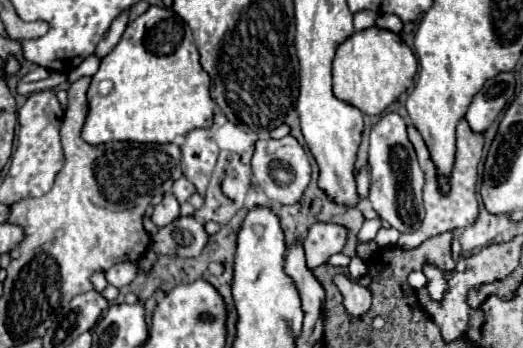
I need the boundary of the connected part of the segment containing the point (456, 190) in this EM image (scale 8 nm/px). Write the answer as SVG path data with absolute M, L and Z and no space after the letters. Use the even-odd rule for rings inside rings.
M466 117L458 123L458 129L456 129L456 161L454 161L454 167L452 167L452 173L448 177L448 193L442 191L440 183L438 183L438 169L436 169L436 163L434 159L430 157L430 151L420 135L420 131L414 127L414 125L408 125L408 139L410 143L414 145L416 149L416 155L418 155L418 161L420 161L420 167L424 171L424 177L426 177L426 183L424 183L424 189L422 189L422 201L424 201L424 209L426 209L426 217L424 217L424 231L416 231L416 233L408 233L408 235L402 235L398 239L398 245L404 247L404 249L414 249L418 247L420 243L424 243L426 239L434 237L434 235L440 235L444 231L450 231L450 229L458 229L458 227L470 227L478 221L478 197L476 197L476 181L478 181L478 163L480 163L480 157L482 157L482 147L484 147L484 133L476 133L472 131L472 127L468 125Z

